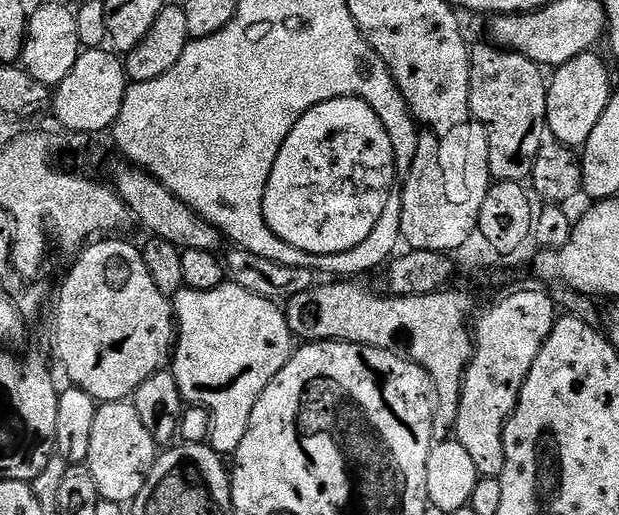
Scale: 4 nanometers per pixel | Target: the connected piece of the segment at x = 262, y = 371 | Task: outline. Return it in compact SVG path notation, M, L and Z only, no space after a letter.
M231 280L224 281L223 285L212 290L188 290L184 288L173 299L173 313L177 323L177 341L173 346L173 373L177 380L177 388L181 392L184 403L191 405L192 402L193 405L200 406L201 409L211 413L209 445L220 456L234 455L235 450L241 448L241 440L245 440L245 428L249 428L249 416L253 416L253 408L257 404L261 392L265 392L269 380L273 380L273 376L277 376L277 372L281 372L281 368L285 368L285 364L293 353L293 345L291 346L293 335L287 323L287 315L280 307L278 310L275 306L278 305L272 299L262 298L260 295L246 291L245 288L236 286Z

